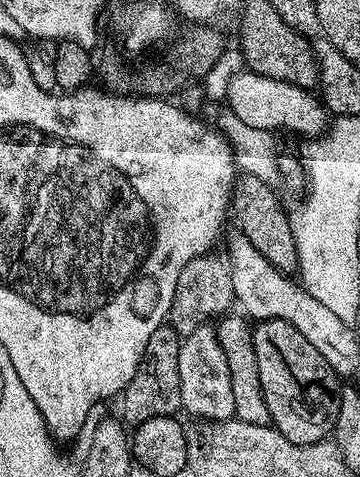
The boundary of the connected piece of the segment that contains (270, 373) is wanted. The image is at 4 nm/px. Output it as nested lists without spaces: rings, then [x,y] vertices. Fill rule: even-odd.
[[[266,319],[252,325],[252,342],[254,343],[254,359],[258,359],[258,383],[262,383],[262,395],[266,399],[268,420],[276,430],[295,445],[309,445],[319,441],[327,441],[333,436],[340,406],[341,378],[326,363],[317,349],[302,336],[298,327],[290,327],[282,319]]]

